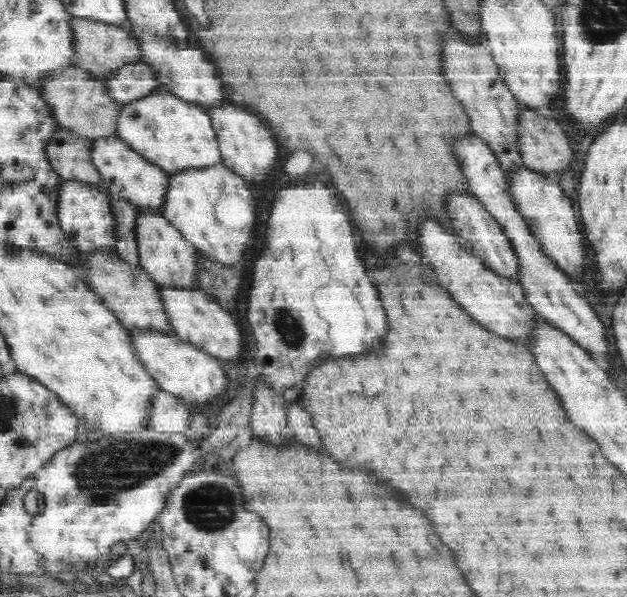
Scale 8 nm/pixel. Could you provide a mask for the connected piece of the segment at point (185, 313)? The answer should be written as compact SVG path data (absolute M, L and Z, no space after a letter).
M161 288L161 292L177 336L219 360L239 361L239 356L245 349L243 331L239 319L235 319L235 316L229 312L229 307L222 306L201 289Z

